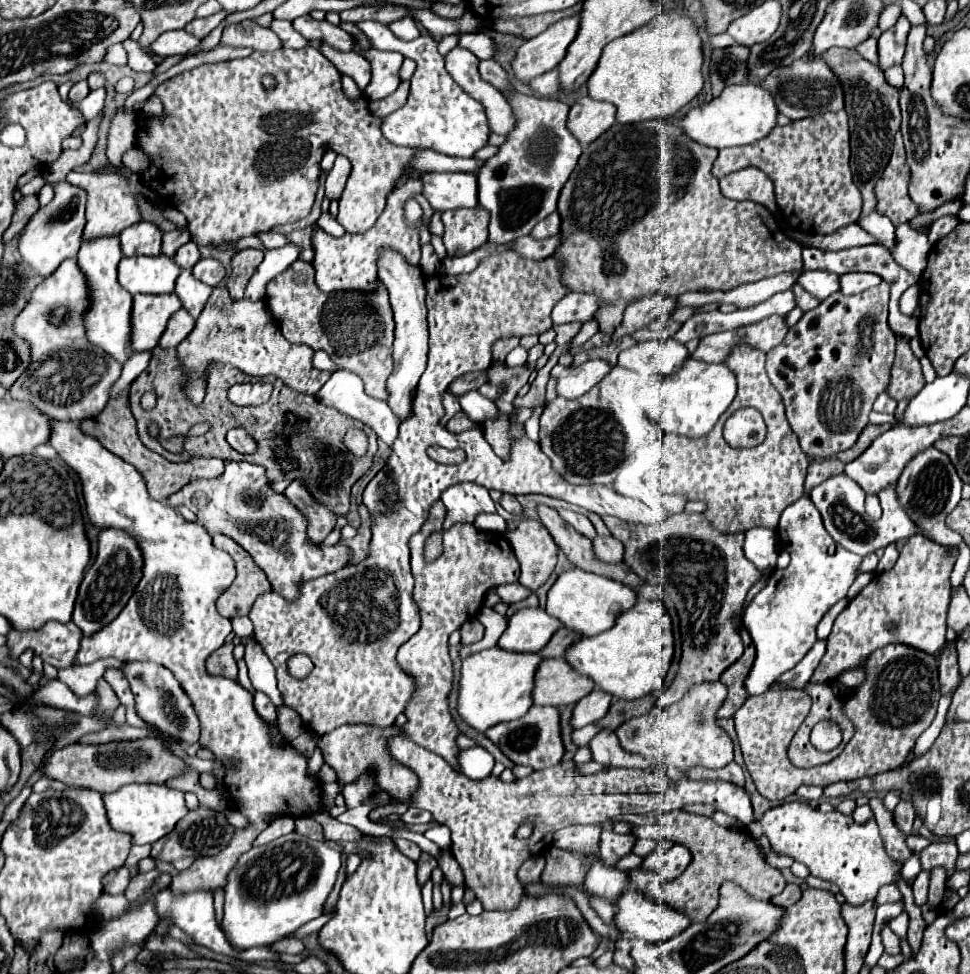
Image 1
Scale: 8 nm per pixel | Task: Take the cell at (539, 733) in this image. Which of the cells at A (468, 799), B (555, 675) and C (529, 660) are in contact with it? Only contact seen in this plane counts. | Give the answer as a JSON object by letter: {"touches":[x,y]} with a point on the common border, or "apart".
{"A":{"touches":[548,767]},"B":{"touches":[546,705]},"C":{"touches":[509,720]}}

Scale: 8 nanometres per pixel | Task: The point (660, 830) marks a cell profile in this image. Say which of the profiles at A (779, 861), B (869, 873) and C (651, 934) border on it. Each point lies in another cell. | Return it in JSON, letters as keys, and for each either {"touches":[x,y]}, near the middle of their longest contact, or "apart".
{"A":{"touches":[771,864]},"B":{"touches":[751,833]},"C":{"touches":[662,902]}}

